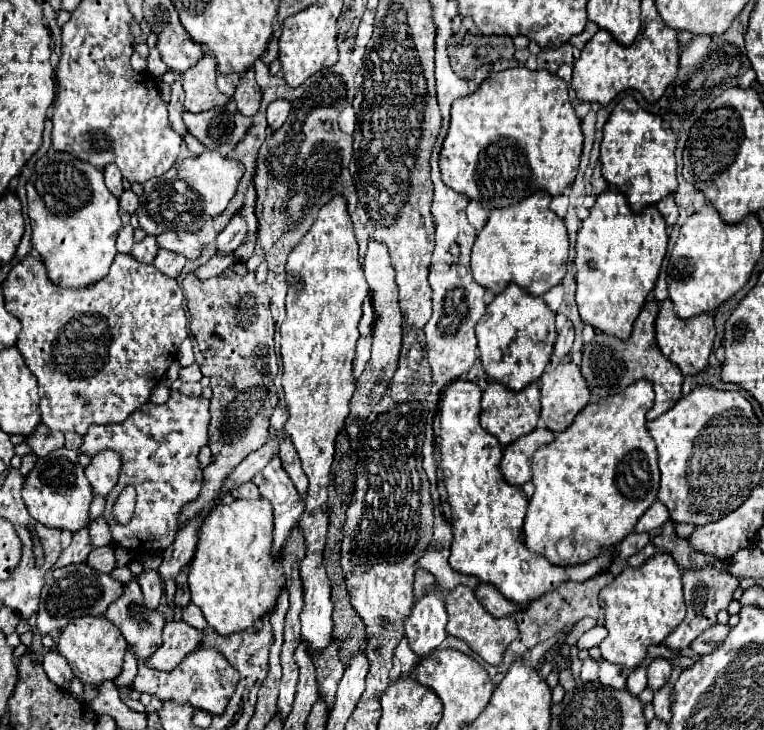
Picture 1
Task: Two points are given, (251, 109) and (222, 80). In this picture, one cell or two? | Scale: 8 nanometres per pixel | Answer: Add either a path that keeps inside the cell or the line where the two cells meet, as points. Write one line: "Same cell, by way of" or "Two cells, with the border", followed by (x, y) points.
Two cells, with the border (231, 101), (233, 95), (235, 94), (236, 88), (240, 83), (240, 74)

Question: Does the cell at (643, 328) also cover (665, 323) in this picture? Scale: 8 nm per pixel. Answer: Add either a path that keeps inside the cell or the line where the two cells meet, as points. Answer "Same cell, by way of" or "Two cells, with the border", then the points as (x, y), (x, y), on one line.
Two cells, with the border (660, 303), (657, 319), (655, 319), (654, 324), (657, 347), (659, 347), (659, 351), (664, 355), (664, 358), (677, 365), (684, 375)

